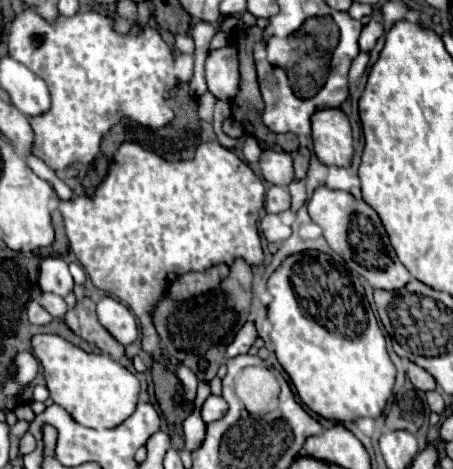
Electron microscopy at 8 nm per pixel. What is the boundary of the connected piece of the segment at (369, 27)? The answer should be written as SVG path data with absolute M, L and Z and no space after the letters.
M371 20L361 31L358 42L360 51L369 52L384 33L381 23Z

